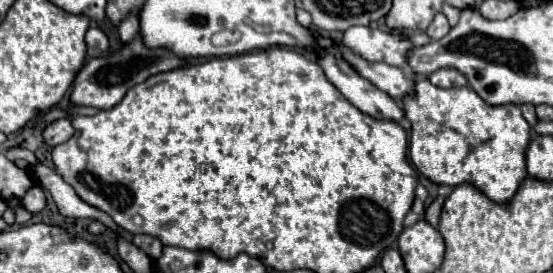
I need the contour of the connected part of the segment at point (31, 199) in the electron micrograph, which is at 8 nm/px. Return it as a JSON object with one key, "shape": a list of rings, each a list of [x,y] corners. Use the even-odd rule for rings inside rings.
{"shape":[[[32,185],[32,187],[26,191],[26,195],[22,197],[22,203],[24,203],[24,207],[26,207],[30,213],[42,211],[44,205],[46,205],[44,191],[42,191],[38,185]]]}

